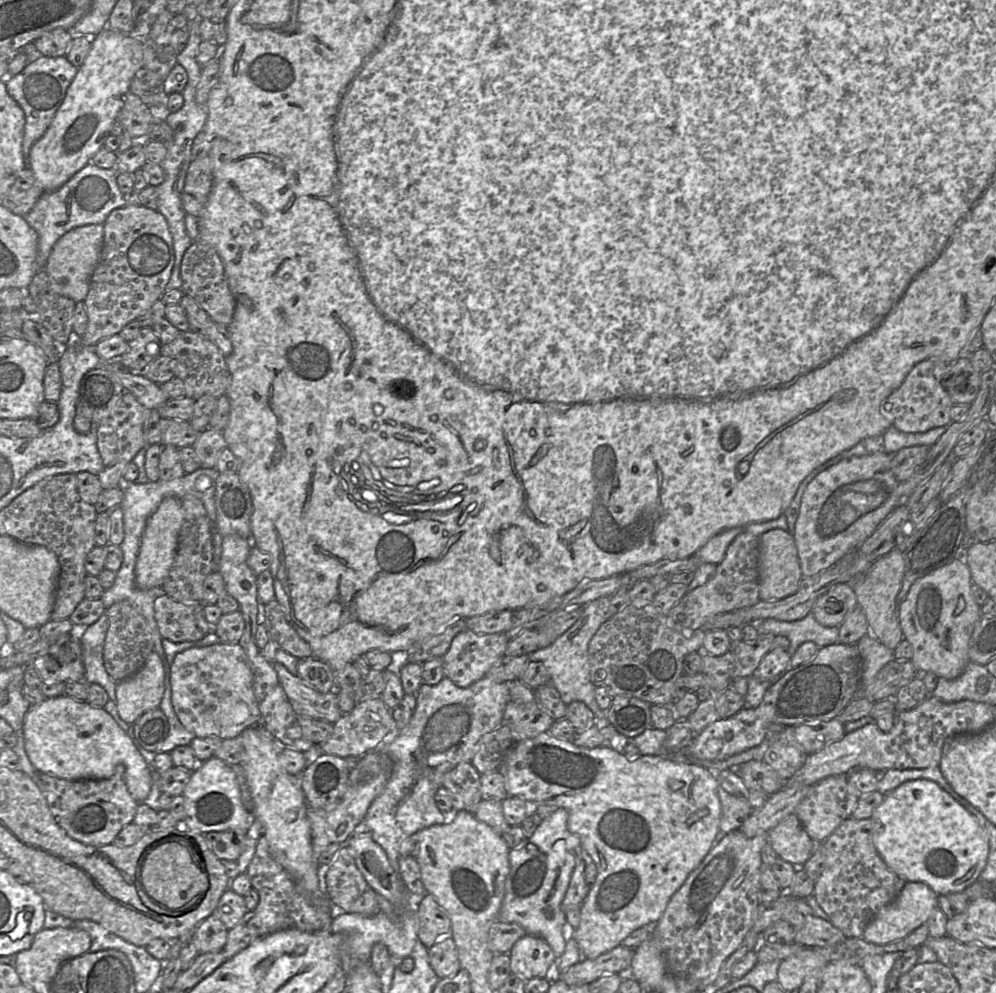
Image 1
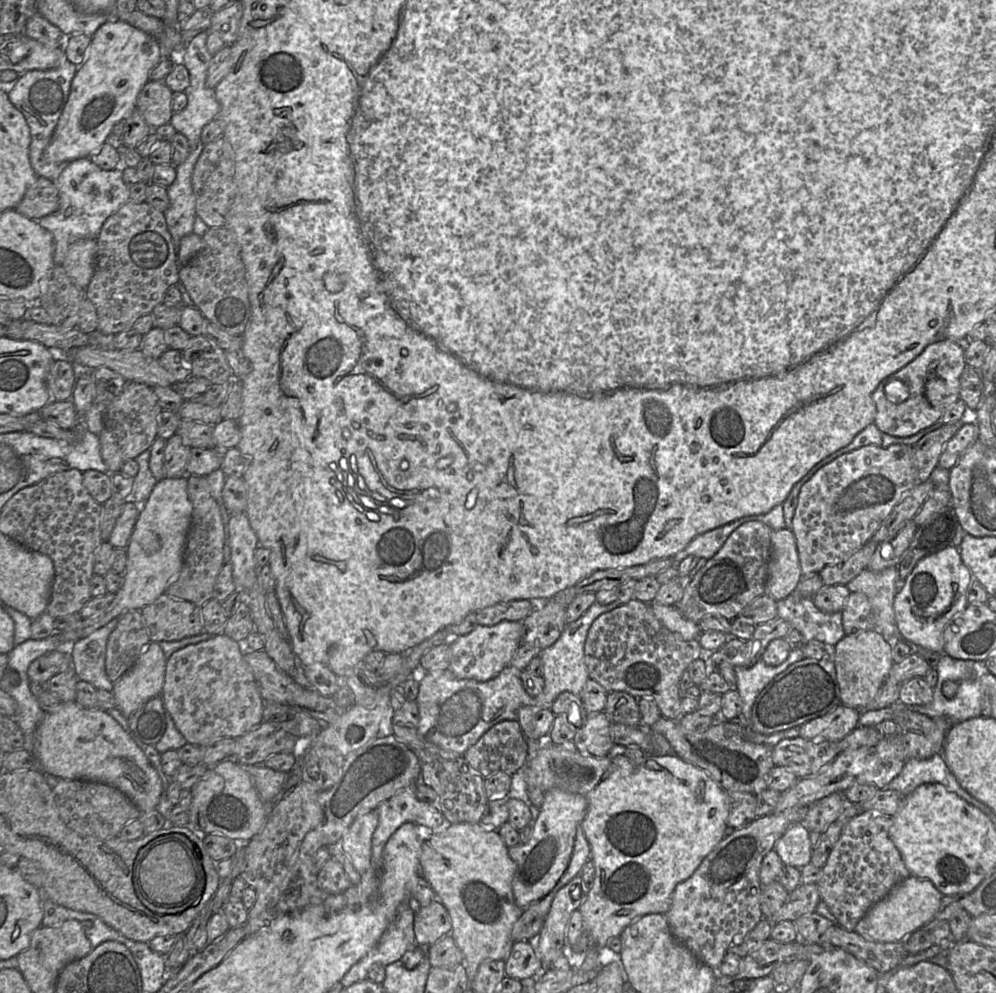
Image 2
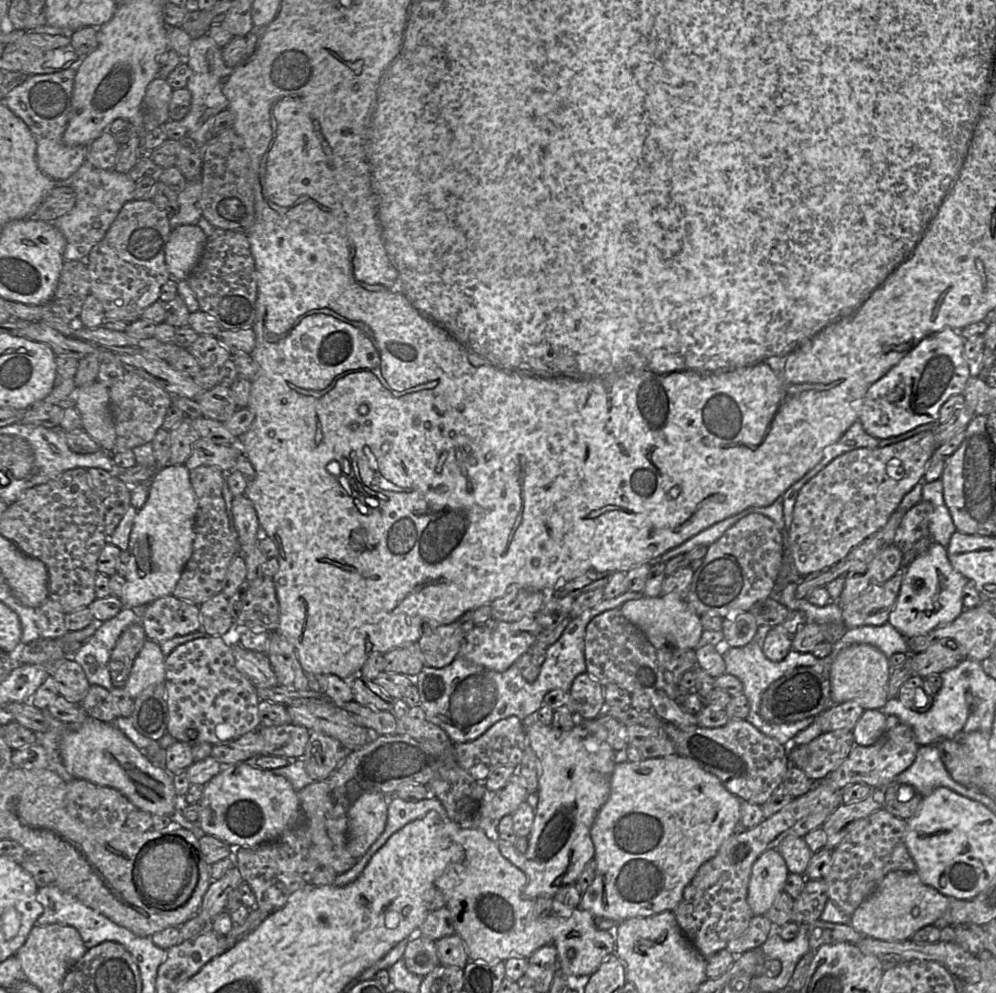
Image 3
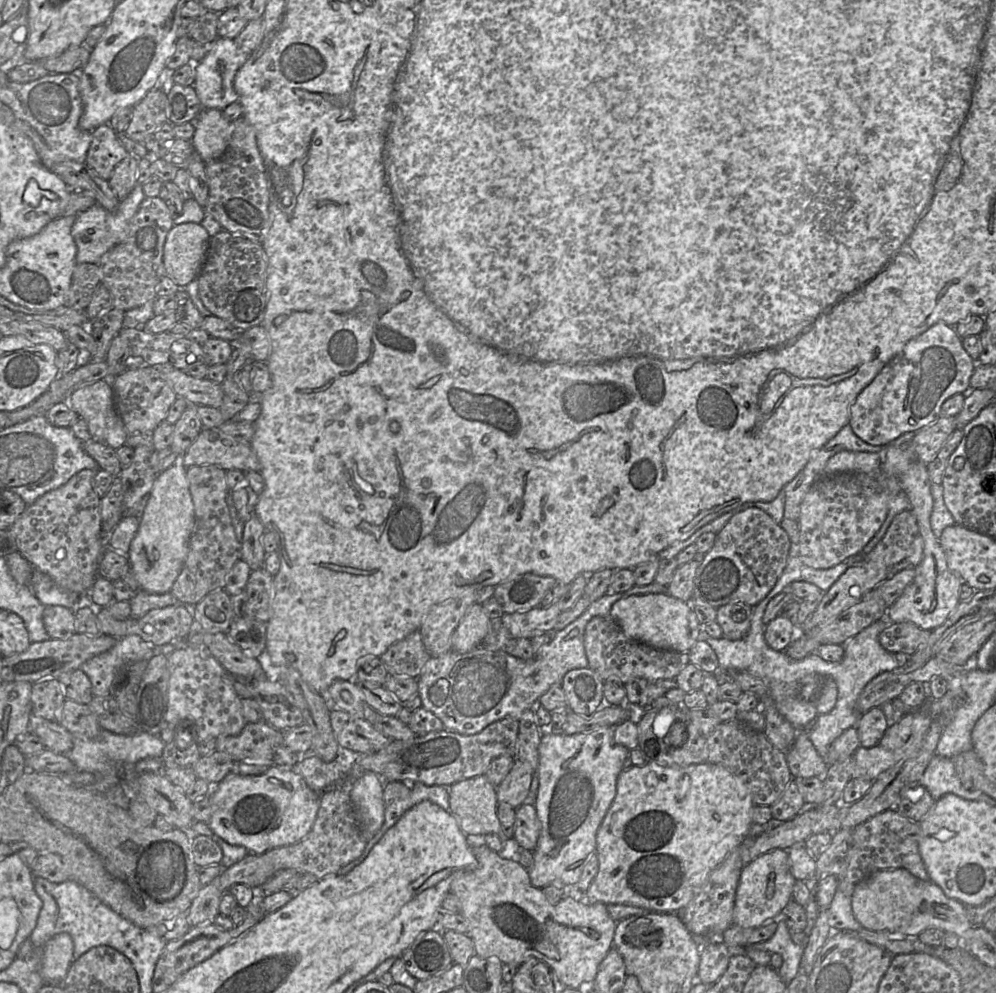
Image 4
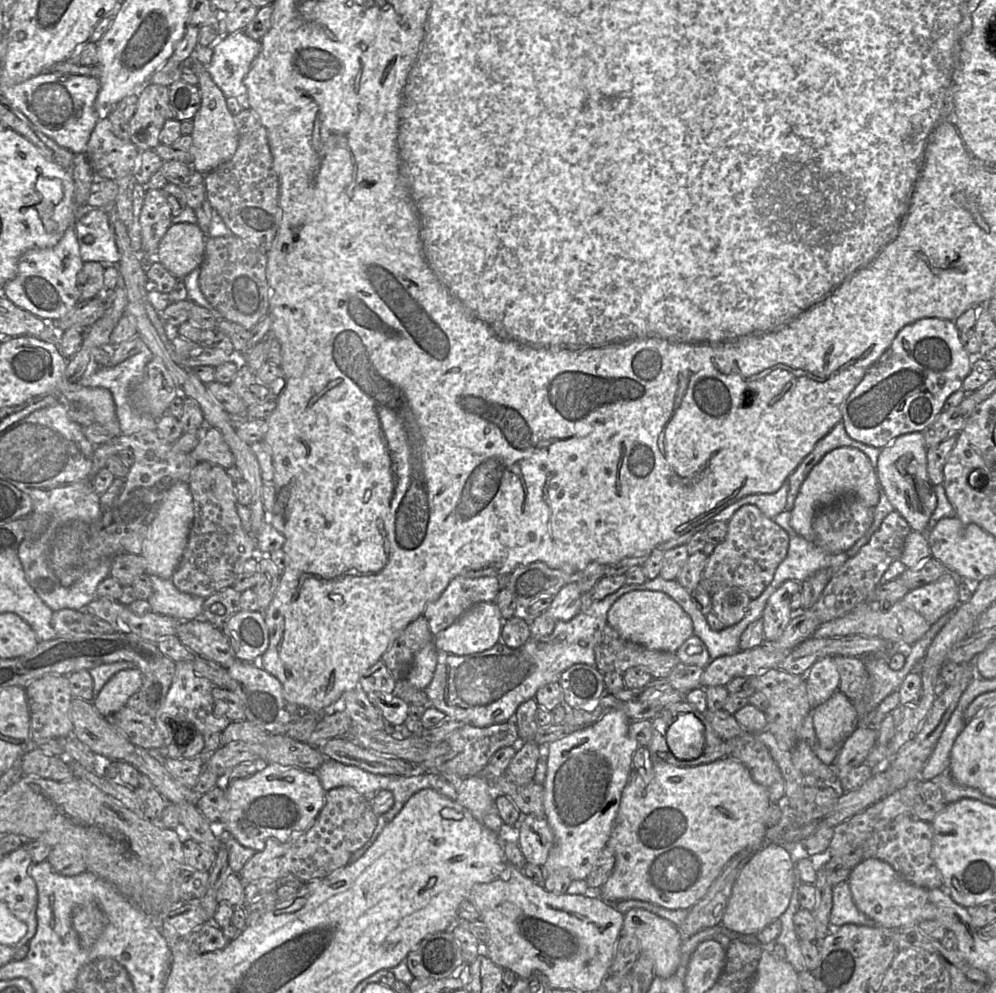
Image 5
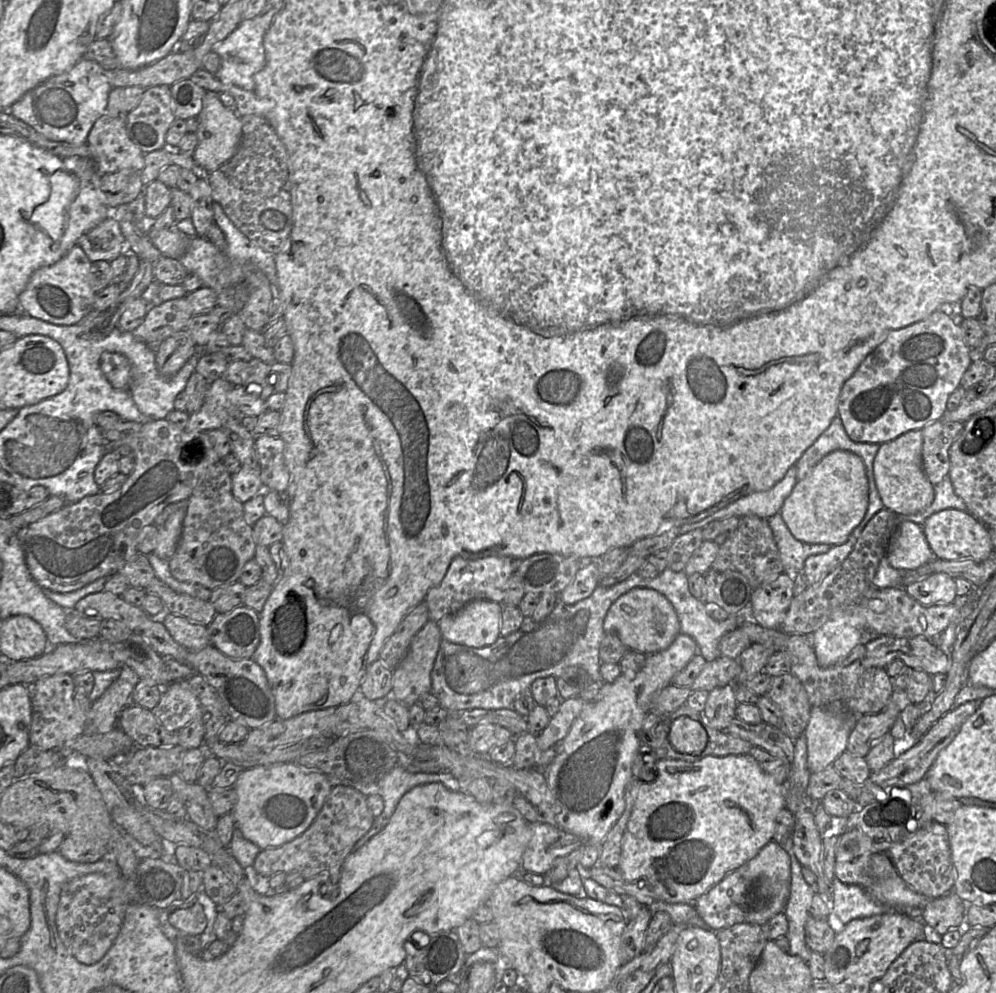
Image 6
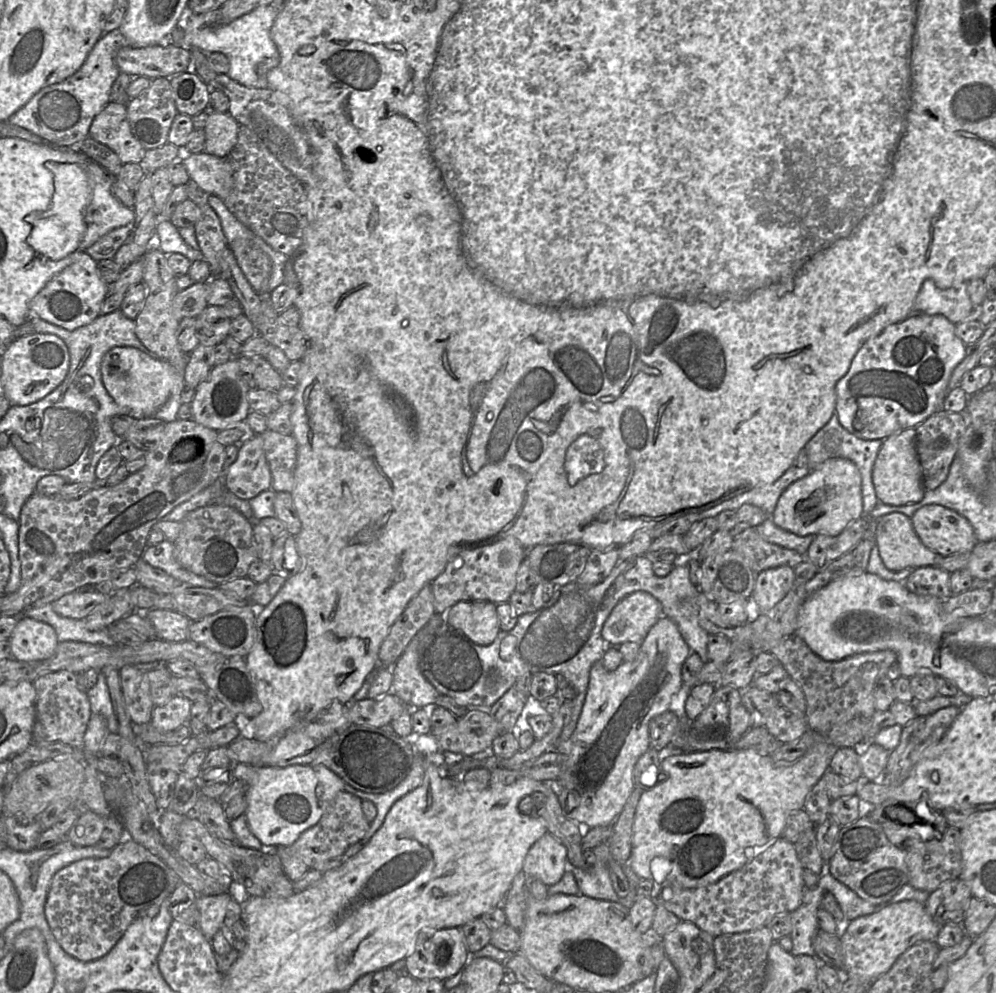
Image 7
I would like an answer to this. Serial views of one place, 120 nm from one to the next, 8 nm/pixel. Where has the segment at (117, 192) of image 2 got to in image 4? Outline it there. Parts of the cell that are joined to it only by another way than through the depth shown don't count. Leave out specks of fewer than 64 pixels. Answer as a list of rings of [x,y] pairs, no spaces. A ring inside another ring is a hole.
[[[136,184],[126,198],[119,202],[115,212],[109,212],[99,203],[95,203],[87,210],[76,215],[75,222],[71,228],[71,235],[77,246],[76,262],[79,263],[95,263],[99,261],[104,253],[111,249],[117,243],[123,241],[127,235],[127,226],[129,220],[138,210],[142,200],[145,198],[142,184]],[[83,237],[89,237],[88,242],[83,241]]]

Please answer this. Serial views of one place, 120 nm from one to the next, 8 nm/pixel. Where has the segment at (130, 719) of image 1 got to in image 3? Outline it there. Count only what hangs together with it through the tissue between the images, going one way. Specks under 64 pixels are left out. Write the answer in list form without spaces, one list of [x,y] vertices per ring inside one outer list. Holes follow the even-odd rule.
[[[147,639],[136,656],[126,684],[123,686],[133,700],[147,687],[164,683],[164,663],[165,656],[160,645]]]

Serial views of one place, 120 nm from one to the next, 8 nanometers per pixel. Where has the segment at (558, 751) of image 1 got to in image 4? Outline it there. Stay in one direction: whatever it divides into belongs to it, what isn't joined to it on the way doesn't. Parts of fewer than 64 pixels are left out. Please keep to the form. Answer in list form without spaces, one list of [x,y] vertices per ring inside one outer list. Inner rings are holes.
[[[648,762],[623,769],[617,779],[616,796],[597,831],[599,871],[586,892],[588,903],[677,913],[700,891],[710,873],[748,837],[754,806],[744,783],[718,764],[668,767]]]

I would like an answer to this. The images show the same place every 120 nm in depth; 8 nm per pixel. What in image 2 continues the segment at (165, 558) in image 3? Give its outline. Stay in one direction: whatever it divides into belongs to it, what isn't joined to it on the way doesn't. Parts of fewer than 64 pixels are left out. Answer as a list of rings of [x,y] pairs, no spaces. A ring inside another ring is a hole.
[[[187,476],[181,478],[162,478],[157,481],[147,500],[140,506],[140,512],[135,522],[130,540],[126,547],[127,563],[122,575],[123,580],[120,589],[111,596],[111,602],[100,613],[90,618],[83,618],[78,625],[68,631],[55,632],[64,645],[89,636],[95,630],[109,623],[114,618],[130,610],[141,610],[143,607],[153,603],[166,589],[176,580],[183,564],[184,549],[188,530],[191,523],[192,503],[187,494]]]

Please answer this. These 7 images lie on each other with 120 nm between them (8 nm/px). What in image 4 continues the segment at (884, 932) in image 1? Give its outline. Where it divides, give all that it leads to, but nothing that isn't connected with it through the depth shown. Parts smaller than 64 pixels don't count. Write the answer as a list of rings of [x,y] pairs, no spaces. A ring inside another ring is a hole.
[[[889,868],[873,872],[855,886],[851,902],[856,920],[869,930],[918,936],[929,927],[937,927],[944,932],[953,932],[958,938],[963,939],[964,934],[973,927],[967,916],[967,906],[954,898],[947,897],[941,887],[931,880],[921,880],[904,868]]]

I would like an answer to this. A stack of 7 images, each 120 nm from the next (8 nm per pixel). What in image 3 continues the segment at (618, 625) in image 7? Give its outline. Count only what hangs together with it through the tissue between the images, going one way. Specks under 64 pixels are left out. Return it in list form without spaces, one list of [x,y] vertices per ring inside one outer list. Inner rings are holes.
[[[642,597],[628,600],[620,607],[622,615],[639,628],[655,648],[696,649],[703,627],[699,616],[679,597]]]

